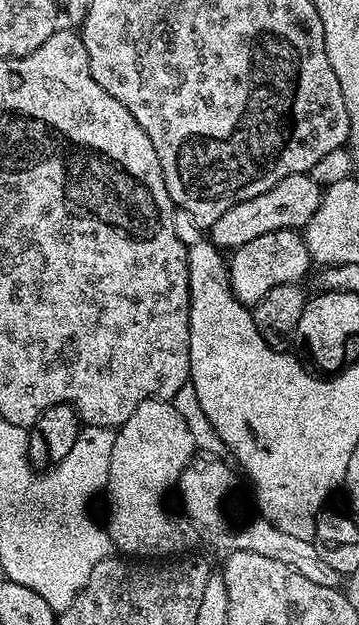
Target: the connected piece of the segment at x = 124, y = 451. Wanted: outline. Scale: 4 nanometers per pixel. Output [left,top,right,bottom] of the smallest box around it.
[105,398,196,560]

